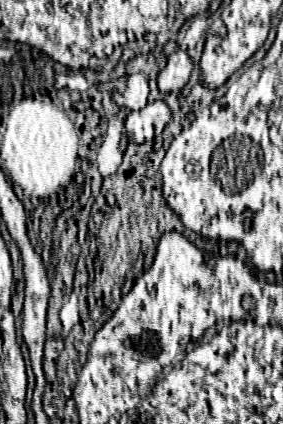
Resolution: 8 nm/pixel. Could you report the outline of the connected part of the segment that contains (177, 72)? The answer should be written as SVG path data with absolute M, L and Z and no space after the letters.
M175 51L165 69L159 71L159 77L157 77L157 87L161 93L173 93L173 91L181 91L189 77L191 77L191 71L193 71L193 63L189 59L189 55L185 51Z

